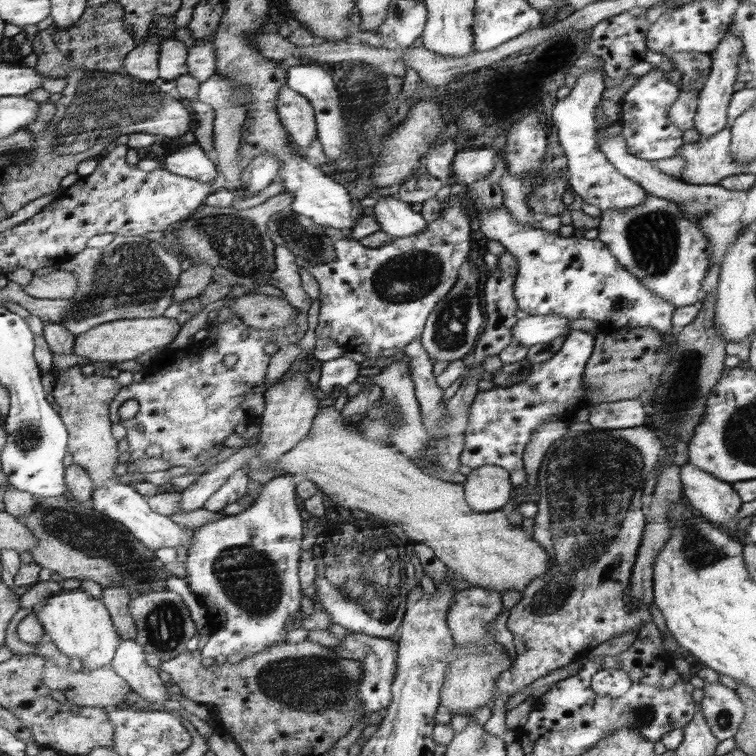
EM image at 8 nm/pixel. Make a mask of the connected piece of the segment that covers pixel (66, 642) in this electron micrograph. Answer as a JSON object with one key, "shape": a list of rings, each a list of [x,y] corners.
{"shape":[[[82,589],[64,590],[52,595],[34,607],[34,616],[40,620],[45,634],[55,642],[58,650],[70,658],[80,658],[83,667],[94,670],[107,666],[115,658],[122,638],[112,621],[110,610]]]}

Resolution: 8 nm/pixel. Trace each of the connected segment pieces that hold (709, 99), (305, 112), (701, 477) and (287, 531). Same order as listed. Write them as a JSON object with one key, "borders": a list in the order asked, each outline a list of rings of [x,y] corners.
{"borders":[[[[728,31],[716,52],[709,54],[712,59],[712,69],[706,84],[704,84],[704,88],[699,90],[698,111],[695,119],[695,128],[698,130],[701,138],[706,139],[716,136],[722,132],[724,127],[728,127],[728,124],[731,122],[728,114],[731,99],[735,94],[734,84],[736,84],[736,76],[739,75],[742,49],[744,49],[744,44],[738,40],[738,36],[730,34],[730,31]]],[[[284,84],[279,92],[278,115],[292,141],[307,150],[317,137],[315,110],[310,101]]],[[[688,462],[679,467],[679,474],[681,493],[684,494],[684,499],[686,498],[686,500],[688,500],[688,504],[691,504],[698,514],[708,522],[719,527],[724,532],[727,532],[732,537],[732,540],[736,540],[736,542],[746,545],[749,537],[737,530],[740,519],[736,518],[743,503],[731,484],[718,480],[716,476],[712,476],[710,473],[695,467],[692,463]]],[[[286,473],[286,476],[277,476],[264,485],[261,492],[256,496],[255,503],[241,514],[235,516],[224,516],[216,522],[204,524],[201,528],[192,531],[192,545],[188,547],[185,561],[185,571],[190,579],[190,590],[201,600],[209,615],[208,626],[211,629],[210,639],[201,651],[202,658],[216,658],[216,656],[230,656],[230,654],[242,654],[243,658],[259,654],[267,650],[269,646],[278,644],[280,638],[284,638],[292,628],[294,620],[300,614],[300,600],[302,600],[302,582],[298,580],[298,562],[300,562],[300,550],[302,550],[302,514],[298,512],[298,500],[296,500],[296,484],[294,475]]]]}

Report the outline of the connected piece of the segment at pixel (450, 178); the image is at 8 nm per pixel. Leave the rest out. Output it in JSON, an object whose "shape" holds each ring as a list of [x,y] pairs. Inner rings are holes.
{"shape":[[[451,139],[448,140],[448,143],[442,143],[440,147],[432,147],[428,153],[426,153],[426,157],[424,158],[424,168],[428,173],[432,176],[435,176],[438,180],[443,182],[443,186],[450,186],[458,193],[466,193],[466,199],[468,201],[467,196],[467,186],[464,184],[457,184],[457,180],[452,172],[452,163],[454,160],[454,156],[460,151],[461,147],[456,146],[455,142]]]}

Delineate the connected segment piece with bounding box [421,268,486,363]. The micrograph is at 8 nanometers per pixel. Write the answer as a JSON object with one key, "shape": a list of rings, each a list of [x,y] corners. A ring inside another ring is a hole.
{"shape":[[[473,268],[470,276],[456,281],[455,287],[445,298],[437,304],[435,310],[427,318],[427,324],[421,335],[421,343],[424,350],[434,360],[442,362],[447,360],[450,363],[464,358],[468,352],[475,348],[479,334],[483,331],[484,315],[480,310],[480,298],[478,298],[478,271]]]}

